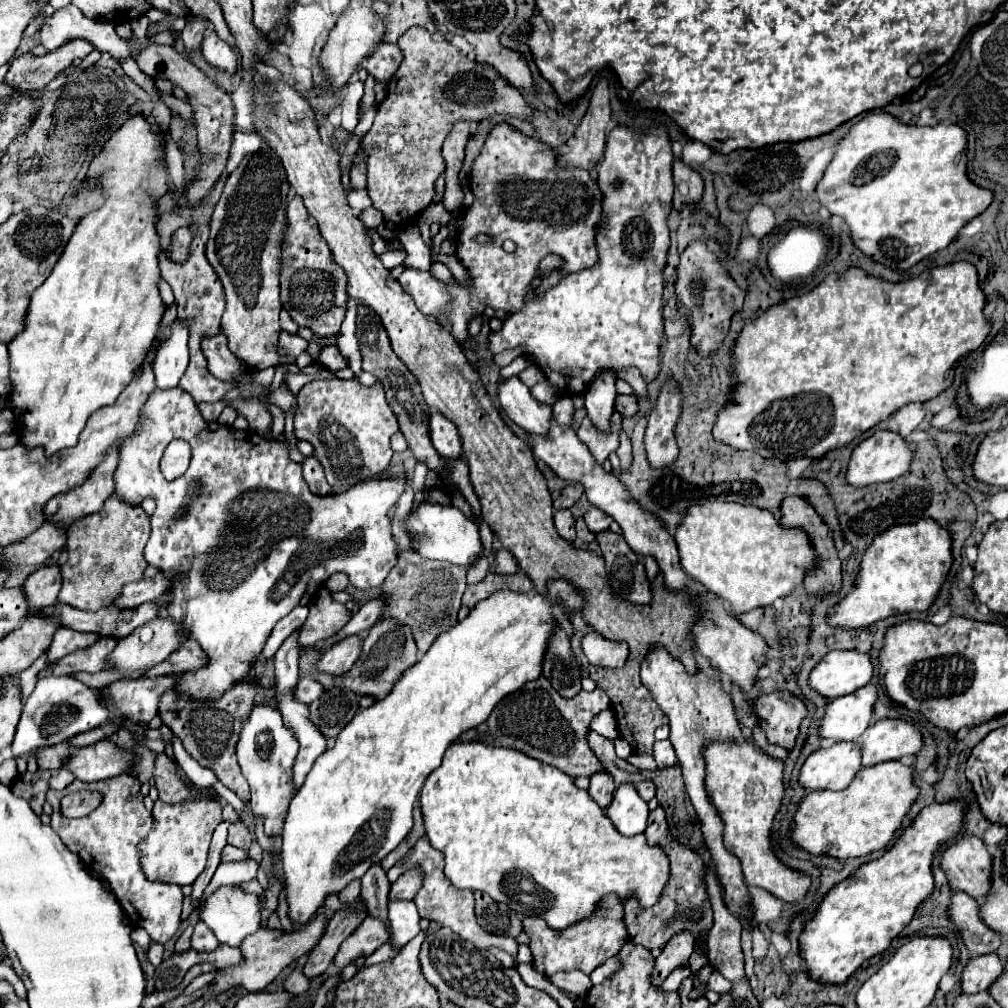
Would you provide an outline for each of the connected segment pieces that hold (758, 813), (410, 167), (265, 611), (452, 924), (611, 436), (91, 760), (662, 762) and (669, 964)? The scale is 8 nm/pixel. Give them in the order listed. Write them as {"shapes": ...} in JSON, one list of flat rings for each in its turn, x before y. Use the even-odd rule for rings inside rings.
{"shapes":[[[754,739,742,743,716,741,706,745,702,755,706,761,706,793,724,821,724,847,738,857,746,883,766,889,780,901,800,901,810,889,810,877,782,865,770,849,772,819,784,795,782,761,758,751]],[[422,27,408,29,398,45,403,51,403,60,396,75,388,81,388,95,380,103,378,113,374,117,374,125,370,133,362,139,362,149,370,155,368,159,368,195,372,205,384,215,384,221,396,227,416,223,418,215,432,203,434,183,444,171,444,159,440,155,444,137,452,129,452,125,460,119,466,121,482,121,488,115,512,115,520,119,530,119,530,107,514,89,504,81,496,69,488,65,480,65,476,61,468,61,460,57,458,49,448,41,434,41,432,35]],[[184,389,152,391,142,407,140,425,120,447,114,493,120,497,132,495,132,501,128,503,134,503,134,495,152,497,156,501,154,527,144,547,144,559,170,577,166,595,172,595,172,599,168,599,170,603,160,603,158,617,172,619,182,629,186,627,188,637,196,639,208,657,208,663,202,669,176,675,174,693,178,699,202,701,220,699,228,689,246,681,272,627,294,607,310,603,322,581,332,573,348,573,350,583,358,589,380,587,384,583,397,563,397,546,386,513,402,495,406,479,370,479,354,485,346,493,318,497,310,493,302,477,302,467,290,461,282,441,264,439,252,429,238,431,220,423,204,423,202,419,194,419,192,411,198,409,192,409,192,397],[176,437,192,445,192,461,184,477,166,481,160,473,160,459,164,447],[192,483,198,483,198,493,194,497,188,495],[184,505,188,507,188,515,174,521,174,513]],[[426,837,418,839,418,843,412,847,410,855,406,857,404,863,396,863,390,871,388,871,388,879,394,881,398,879,404,871,408,869,420,869,424,873,424,883,422,883,422,889,420,889,420,917,426,917,426,919,434,919,438,921,442,927,450,927,454,933,458,933,462,939,474,943,478,949,488,949,488,947,498,947,498,949,504,949,508,955,512,955,514,959,514,967,518,965,516,957,518,957,518,943,516,939,512,937,506,937,506,935,490,935,486,933,478,921,476,921,476,915,474,915,474,895,470,889,458,889,458,887,452,887,452,883,448,883,446,875,444,875,444,855,440,851,436,851]],[[614,410,610,417,610,433,602,433,588,417,584,417,582,427,578,429,580,441,590,449,594,459,602,463,612,451,620,445,620,431,622,431,622,415]],[[102,739,94,745,74,749,68,757,66,767,80,781,100,781,120,775,132,767,132,753,122,751,110,741]],[[656,741,652,755,654,755,656,763,658,763,658,769,672,767,672,765,678,763,678,759,674,755,674,747,670,745,670,741]],[[682,931,678,935,674,935,668,945,662,949,660,957,654,963,652,969,652,985,660,987,662,981,678,967,686,967,688,959,694,951,694,939,690,935,690,931]]]}

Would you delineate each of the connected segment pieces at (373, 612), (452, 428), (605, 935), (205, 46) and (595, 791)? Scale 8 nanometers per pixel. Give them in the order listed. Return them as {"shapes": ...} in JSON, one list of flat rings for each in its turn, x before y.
{"shapes":[[[378,597,378,599,372,599,370,603,362,605,358,613,354,613,354,617,352,617,352,619,344,625,344,629,340,629,340,633,336,633,334,637,324,639,324,641,320,641,320,643,312,645,310,649,316,649,316,651,326,651,328,647,332,647,334,643,342,641,344,637,350,637,350,635,356,635,356,633,360,633,360,631,370,629,376,621,380,621,380,615,382,615,382,611,384,611,384,609,386,609,384,599,380,599,380,597]],[[432,413,430,417,430,437,436,451,450,461,462,459,462,441,456,425,452,425,444,415]],[[606,895,600,901,600,907,596,907,596,915,590,915,588,919,574,923,568,929,562,931,550,929,544,923,544,919,532,915,524,919,524,931,530,937,534,969,544,975,552,975,558,971,572,971,572,969,580,969,586,975,590,975,606,959,614,957,620,951,620,947,628,941,628,931,624,925,624,905,618,895]],[[216,33,204,35,204,43,202,43,202,55,210,65,220,65,224,67,228,73,236,71,236,53,232,51,232,47,222,41]],[[596,773,590,777,590,789,588,793,592,795,592,799,602,807,606,809,608,803,612,801,612,795,614,795,614,781,608,773]]]}

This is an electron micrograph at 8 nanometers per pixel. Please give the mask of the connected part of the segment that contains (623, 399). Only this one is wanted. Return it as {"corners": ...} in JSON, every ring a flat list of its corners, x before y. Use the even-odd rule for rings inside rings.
{"corners":[[618,395,616,397,616,409,624,417,634,417,638,413,638,399,636,399,636,395]]}

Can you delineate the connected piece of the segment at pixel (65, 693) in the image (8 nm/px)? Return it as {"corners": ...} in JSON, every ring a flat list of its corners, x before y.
{"corners":[[46,677,36,683,36,689,32,695,24,701,22,717,16,729,16,737,12,743,12,753,14,757,18,755,28,755,34,749,46,747,46,745,56,745,64,743,70,737,100,727,108,717,106,707,96,699,94,691,86,687,82,681,74,677]]}

